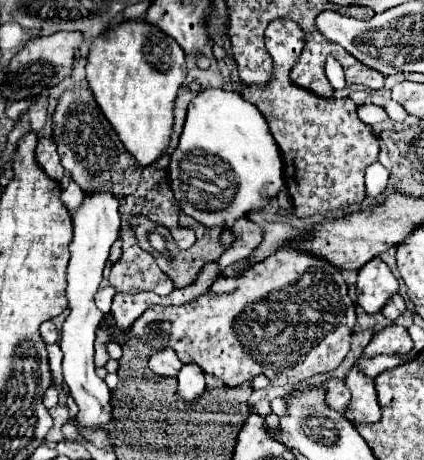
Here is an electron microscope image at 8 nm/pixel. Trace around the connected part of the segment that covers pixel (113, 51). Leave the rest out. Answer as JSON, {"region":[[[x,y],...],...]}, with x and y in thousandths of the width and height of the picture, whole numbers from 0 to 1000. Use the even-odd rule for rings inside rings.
{"region":[[[297,41],[274,63],[255,63],[245,76],[231,76],[212,93],[212,115],[203,124],[203,172],[212,172],[212,193],[226,211],[250,259],[274,280],[292,320],[321,341],[330,359],[363,354],[382,333],[406,293],[406,233],[420,211],[420,198],[439,167],[439,133],[429,102],[392,76],[382,63],[354,54],[340,41]]]}

